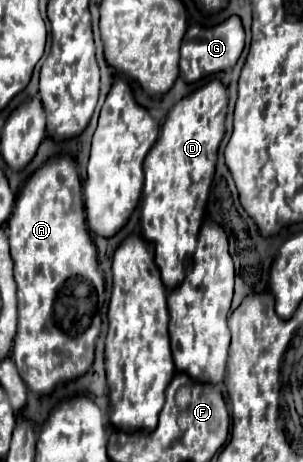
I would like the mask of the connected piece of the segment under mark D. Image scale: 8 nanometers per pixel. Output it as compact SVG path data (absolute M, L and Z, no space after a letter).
M212 79L190 95L182 97L168 113L160 137L144 159L144 189L142 189L142 235L154 245L156 265L162 273L162 281L168 289L174 289L192 269L192 251L196 247L198 231L204 219L206 195L216 167L216 153L224 137L224 119L228 107L228 91L220 79Z

